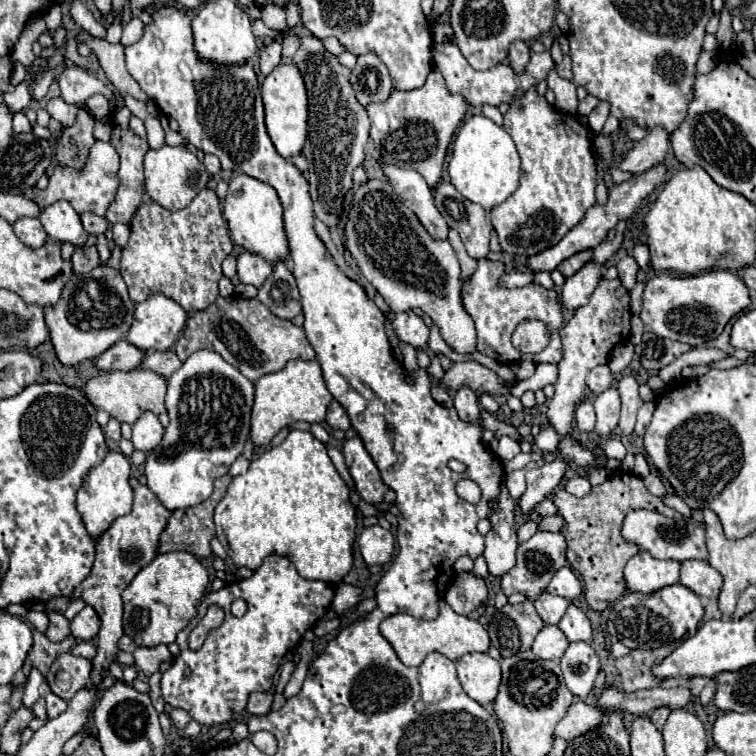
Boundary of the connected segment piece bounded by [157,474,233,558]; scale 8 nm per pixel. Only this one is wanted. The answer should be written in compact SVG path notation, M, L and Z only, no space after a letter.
M225 474L221 478L215 480L215 490L213 494L203 500L199 506L191 506L191 508L185 508L185 510L173 510L171 512L171 518L159 538L159 546L157 546L157 552L159 554L165 554L165 552L173 552L173 550L185 550L185 552L191 552L193 556L197 558L209 558L213 552L211 552L211 546L209 546L209 540L215 536L215 524L213 524L213 510L217 506L217 502L225 496L227 492L227 486L231 484L231 476Z

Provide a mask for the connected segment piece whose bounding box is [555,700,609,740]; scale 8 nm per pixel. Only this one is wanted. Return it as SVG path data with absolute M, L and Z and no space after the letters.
M577 700L567 710L567 716L557 724L555 736L565 738L565 740L573 740L573 738L577 738L593 728L607 724L607 718L609 718L609 712L605 712L593 704Z

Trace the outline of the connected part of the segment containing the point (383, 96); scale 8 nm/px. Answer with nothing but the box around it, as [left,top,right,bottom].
[351,52,393,106]

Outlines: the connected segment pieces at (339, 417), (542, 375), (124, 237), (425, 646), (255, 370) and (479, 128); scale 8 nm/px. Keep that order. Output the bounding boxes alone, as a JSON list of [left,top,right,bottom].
[[327,400,351,430],[511,364,557,396],[111,223,130,248],[379,600,489,666],[175,296,315,382],[449,116,521,210]]

